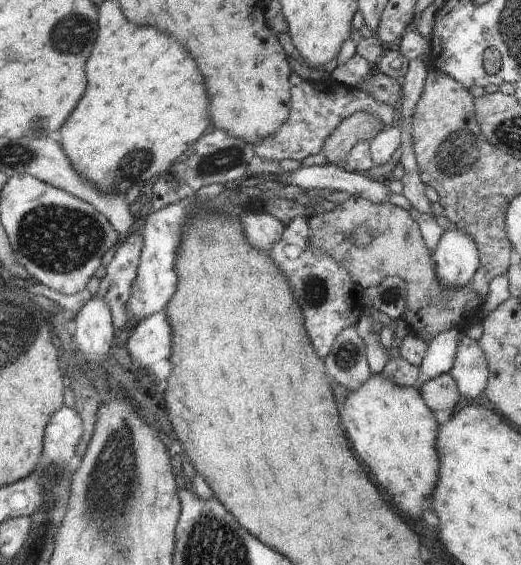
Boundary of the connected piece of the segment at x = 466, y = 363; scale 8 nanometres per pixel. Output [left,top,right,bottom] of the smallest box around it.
[449,335,489,399]

